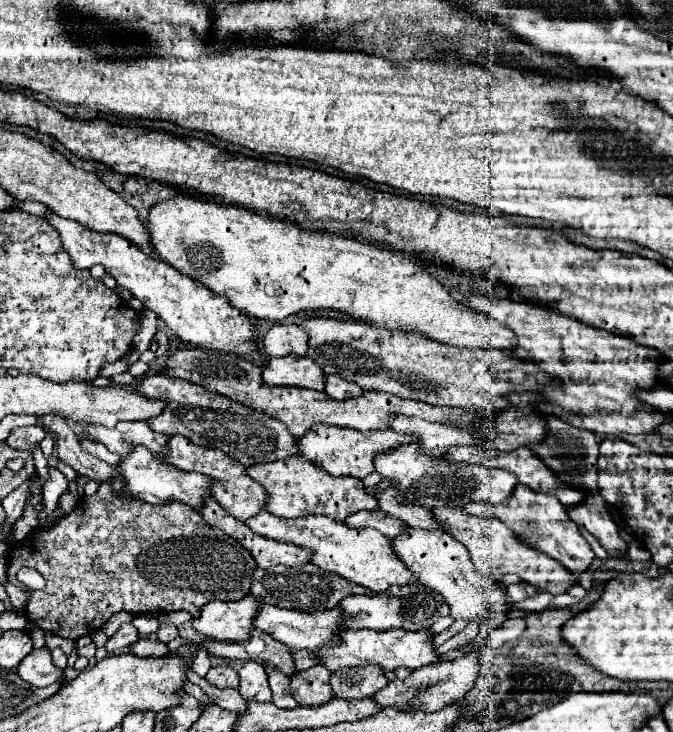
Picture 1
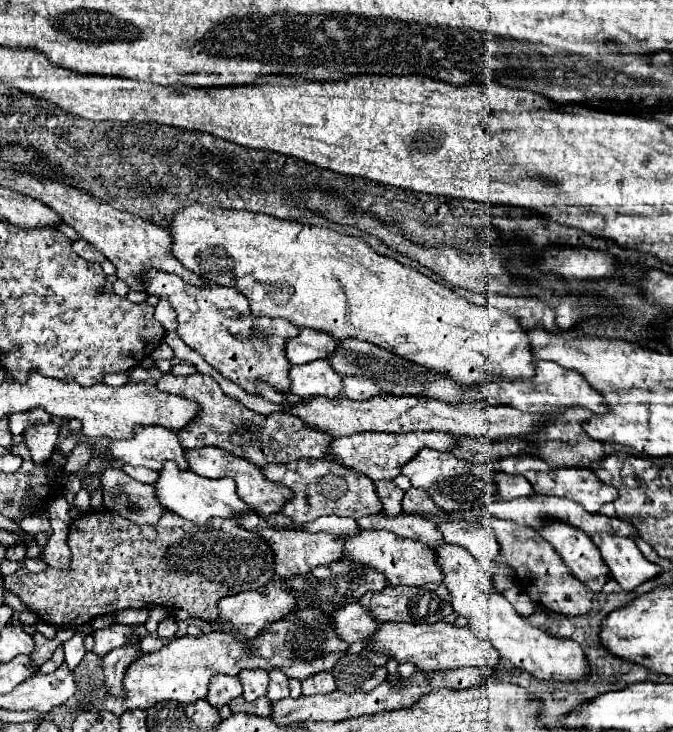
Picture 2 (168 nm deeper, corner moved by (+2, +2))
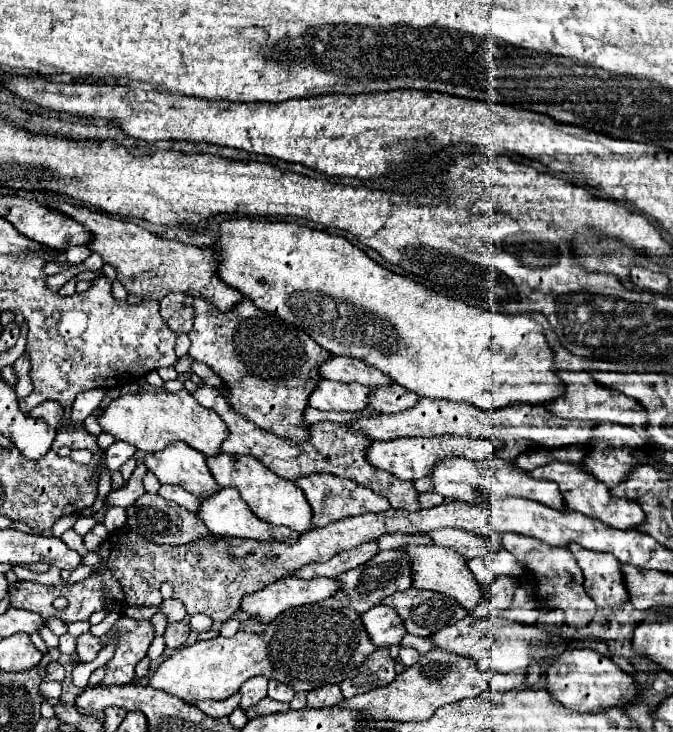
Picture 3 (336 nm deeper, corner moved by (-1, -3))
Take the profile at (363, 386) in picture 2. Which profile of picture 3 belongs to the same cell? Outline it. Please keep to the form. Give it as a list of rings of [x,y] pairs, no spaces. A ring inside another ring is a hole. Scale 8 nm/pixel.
[[[392,383],[388,387],[376,387],[372,389],[372,397],[370,397],[370,407],[376,409],[378,413],[400,413],[404,409],[410,409],[412,405],[416,405],[420,401],[420,397],[408,389],[402,389],[400,385]]]

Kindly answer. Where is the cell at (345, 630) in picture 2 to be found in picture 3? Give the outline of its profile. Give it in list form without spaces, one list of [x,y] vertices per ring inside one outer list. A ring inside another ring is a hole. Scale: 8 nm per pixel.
[[[376,605],[362,615],[364,627],[370,635],[370,641],[376,647],[392,647],[400,645],[402,637],[406,635],[404,623],[400,621],[398,613],[392,607]]]

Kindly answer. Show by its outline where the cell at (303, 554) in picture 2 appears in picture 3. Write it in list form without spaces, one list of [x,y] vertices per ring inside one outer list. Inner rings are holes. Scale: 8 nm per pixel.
[[[366,543],[366,545],[358,545],[354,549],[342,551],[336,557],[332,557],[326,563],[312,563],[302,567],[300,571],[292,573],[294,577],[302,577],[302,579],[314,579],[314,577],[338,577],[344,571],[350,571],[354,567],[364,565],[366,561],[370,561],[370,557],[374,557],[378,553],[378,545],[376,543]]]

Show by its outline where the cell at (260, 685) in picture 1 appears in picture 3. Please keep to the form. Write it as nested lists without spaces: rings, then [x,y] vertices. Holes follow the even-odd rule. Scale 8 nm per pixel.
[[[252,677],[248,679],[242,687],[240,687],[240,703],[238,707],[244,711],[252,705],[256,705],[260,699],[266,697],[266,685],[268,685],[268,679],[266,677]]]

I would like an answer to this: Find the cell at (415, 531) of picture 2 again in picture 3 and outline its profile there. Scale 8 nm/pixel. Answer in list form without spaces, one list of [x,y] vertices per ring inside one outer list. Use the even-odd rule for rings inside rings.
[[[440,529],[440,531],[432,531],[430,537],[434,545],[450,547],[458,551],[464,559],[482,557],[484,553],[494,553],[496,549],[502,549],[500,535],[482,537],[482,535],[474,535],[474,533],[460,531],[460,529]]]

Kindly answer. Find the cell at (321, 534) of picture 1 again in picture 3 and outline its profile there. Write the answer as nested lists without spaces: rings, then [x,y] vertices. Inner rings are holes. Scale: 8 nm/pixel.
[[[430,545],[430,547],[404,547],[404,551],[406,551],[406,553],[410,555],[410,559],[412,559],[414,587],[444,593],[444,595],[456,599],[468,613],[472,613],[472,609],[474,609],[474,607],[478,605],[478,601],[482,599],[482,585],[480,585],[480,581],[474,577],[474,573],[470,571],[466,559],[460,557],[460,553],[456,553],[456,551],[452,551],[452,549],[438,547],[438,545]]]

